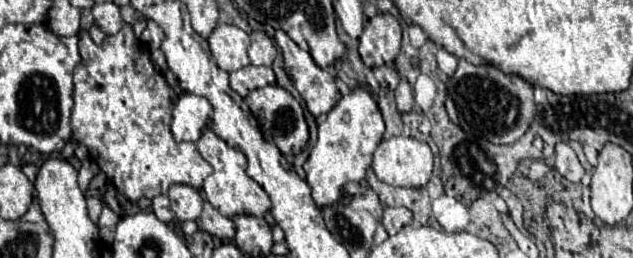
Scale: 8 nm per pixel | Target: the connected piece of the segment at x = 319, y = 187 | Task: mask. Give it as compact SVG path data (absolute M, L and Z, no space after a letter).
M364 87L352 89L348 95L342 95L340 101L332 107L326 119L318 127L318 141L310 153L310 159L304 163L306 181L312 189L312 199L318 207L348 203L348 197L340 197L342 187L348 181L364 181L366 169L372 163L372 153L384 135L382 113Z

